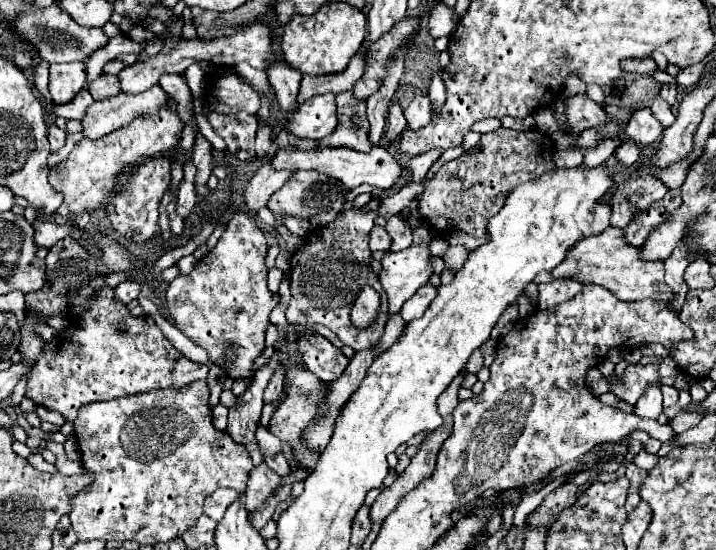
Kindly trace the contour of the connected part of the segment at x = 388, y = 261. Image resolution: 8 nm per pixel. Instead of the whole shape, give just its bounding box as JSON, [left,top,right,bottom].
[380,245,432,315]

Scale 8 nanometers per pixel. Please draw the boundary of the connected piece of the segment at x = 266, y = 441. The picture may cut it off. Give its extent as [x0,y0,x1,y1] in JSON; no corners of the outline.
[256,425,282,457]

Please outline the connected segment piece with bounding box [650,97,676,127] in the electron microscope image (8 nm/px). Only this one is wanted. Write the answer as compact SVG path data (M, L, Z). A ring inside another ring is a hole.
M656 97L654 99L654 103L652 103L652 113L654 113L654 117L662 123L662 127L670 127L674 121L676 121L676 117L674 117L674 113L670 111L670 107L660 99L660 97Z

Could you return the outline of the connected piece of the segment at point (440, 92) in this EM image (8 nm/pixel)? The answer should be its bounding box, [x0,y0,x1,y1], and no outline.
[428,69,446,109]

